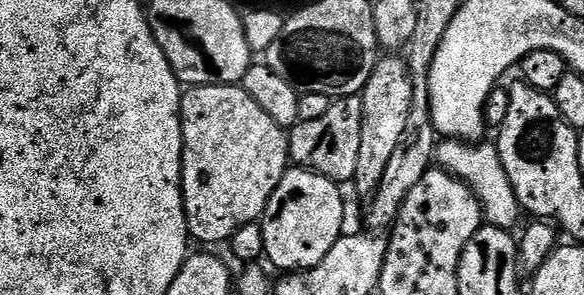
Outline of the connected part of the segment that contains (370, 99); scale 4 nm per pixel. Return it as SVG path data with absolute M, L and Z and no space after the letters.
M396 54L381 55L360 97L362 98L362 143L358 150L358 170L354 187L358 195L371 198L382 182L394 150L398 149L410 115L414 86L407 63Z

